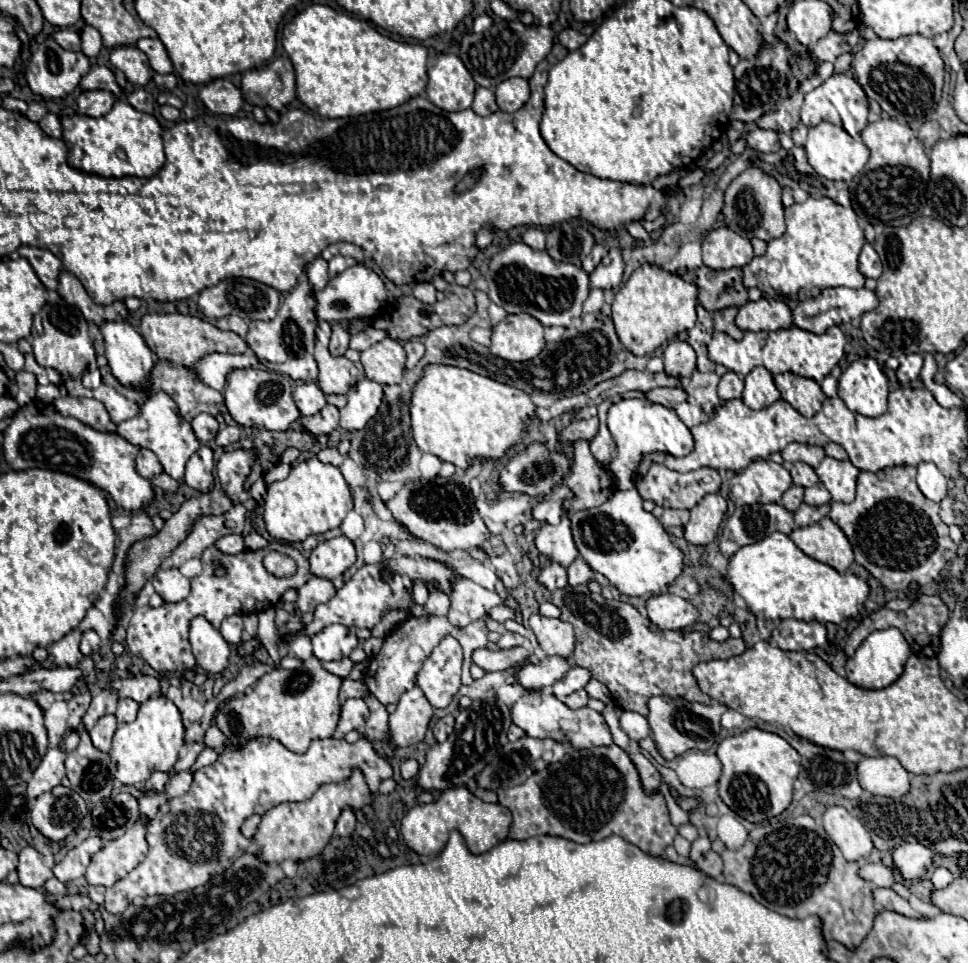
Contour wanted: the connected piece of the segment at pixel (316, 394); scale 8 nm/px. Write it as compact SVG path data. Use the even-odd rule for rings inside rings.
M310 382L310 384L296 386L294 402L296 402L298 410L302 412L302 416L312 416L312 414L320 412L320 408L326 406L326 396L324 396L324 392L320 392L320 388L314 382Z

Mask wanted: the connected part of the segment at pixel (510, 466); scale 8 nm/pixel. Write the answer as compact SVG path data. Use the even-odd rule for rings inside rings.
M532 444L504 466L500 484L506 492L522 492L536 498L552 492L564 480L568 468L564 454L556 454L544 444Z

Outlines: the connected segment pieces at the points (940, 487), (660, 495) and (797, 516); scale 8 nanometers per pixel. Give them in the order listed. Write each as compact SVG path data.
M920 462L916 466L916 470L918 470L916 484L918 484L920 492L926 498L930 498L930 500L940 502L946 496L946 484L948 484L948 480L944 478L944 474L932 462Z
M654 462L648 468L648 474L636 480L636 488L644 500L652 500L656 506L662 508L694 508L706 494L716 494L720 490L720 476L714 468L698 468L694 472L676 472L666 468L664 464Z
M802 504L794 512L794 520L796 520L796 526L812 526L812 524L820 522L824 516L828 516L828 512L830 512L830 504L822 504L822 506Z

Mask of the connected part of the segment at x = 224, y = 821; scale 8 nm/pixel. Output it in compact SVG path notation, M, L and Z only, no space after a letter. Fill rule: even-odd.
M256 738L244 748L224 748L224 752L218 756L218 760L210 766L204 766L194 772L192 786L186 794L170 798L166 804L162 804L152 820L146 820L146 842L148 842L148 856L142 864L138 864L126 878L118 880L114 886L106 888L106 910L112 914L120 914L128 908L128 904L136 896L156 896L156 894L178 894L194 890L200 884L206 884L212 876L226 872L226 868L238 860L246 848L248 838L242 836L240 826L246 818L252 814L264 814L270 808L282 804L282 802L304 802L314 796L314 792L328 782L342 782L350 776L352 768L360 768L366 776L366 782L370 790L376 794L378 784L392 776L392 766L388 760L380 758L372 744L364 738L360 738L356 744L348 744L346 740L336 738L324 738L314 740L310 744L310 750L306 754L296 754L284 748L280 742L272 738Z

